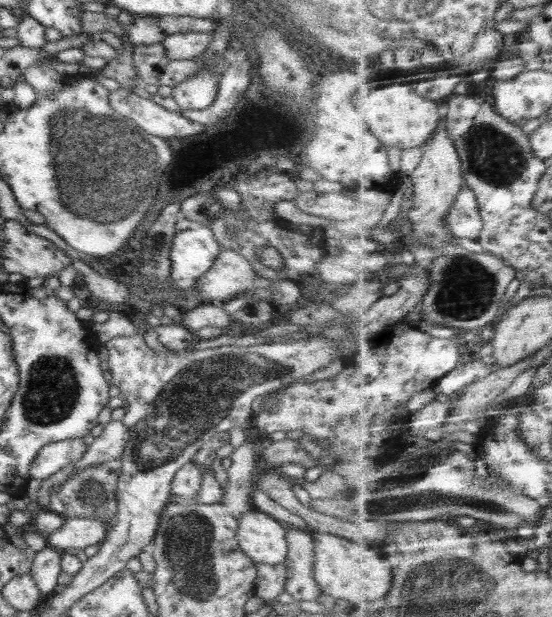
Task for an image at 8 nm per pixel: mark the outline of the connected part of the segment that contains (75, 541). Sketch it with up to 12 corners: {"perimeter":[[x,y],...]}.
{"perimeter":[[66,518],[45,535],[49,547],[84,549],[100,545],[111,524],[100,519]]}

